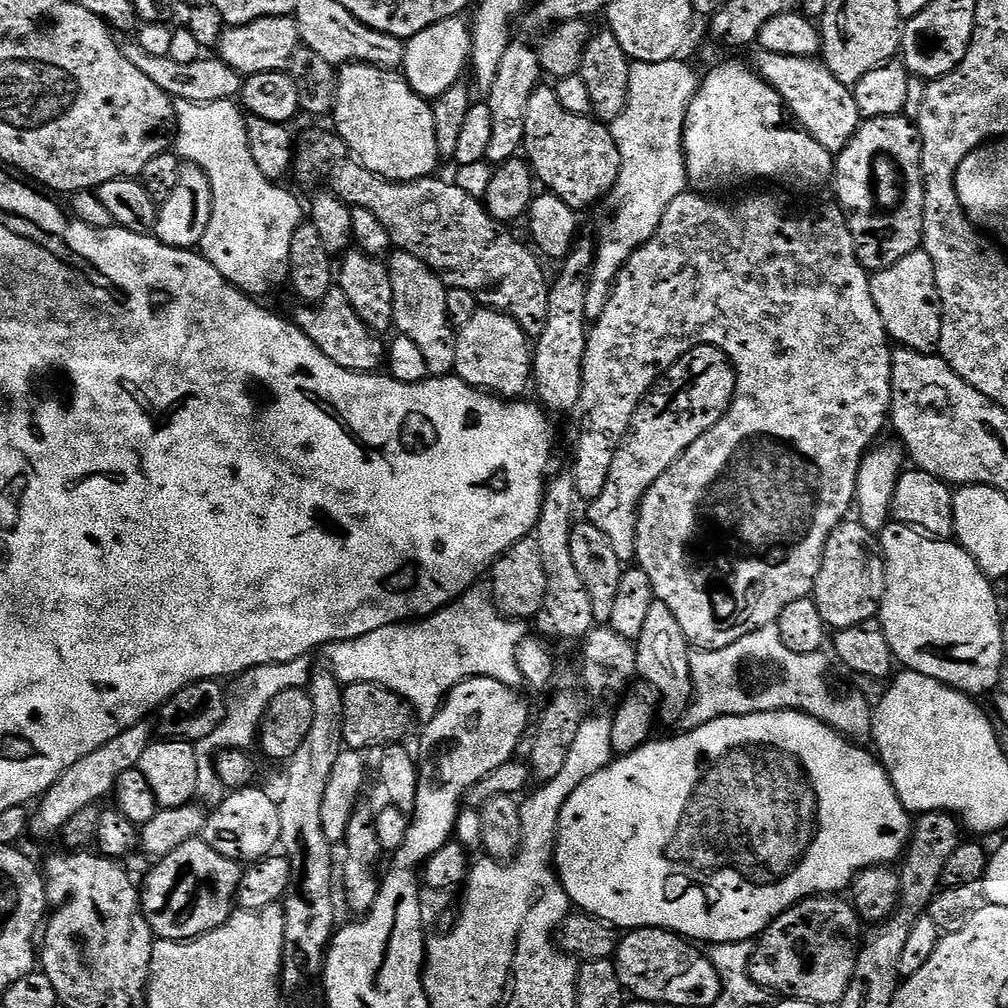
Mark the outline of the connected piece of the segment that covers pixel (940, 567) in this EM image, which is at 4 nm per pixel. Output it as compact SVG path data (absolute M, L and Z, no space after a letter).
M885 523L878 532L878 548L884 558L886 578L878 619L886 634L886 642L890 642L895 663L904 664L900 666L907 671L926 674L926 678L934 678L973 698L980 698L983 692L991 693L997 687L1000 667L1006 660L1002 650L1000 604L992 589L995 588L993 581L980 571L974 558L970 558L961 544L952 540L935 540L933 536L926 536L904 524Z

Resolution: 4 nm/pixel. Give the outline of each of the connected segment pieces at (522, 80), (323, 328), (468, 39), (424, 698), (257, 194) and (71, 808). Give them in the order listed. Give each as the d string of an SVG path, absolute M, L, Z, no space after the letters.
M513 42L508 45L502 62L498 65L498 78L494 86L486 93L486 102L490 106L490 114L494 114L494 127L490 137L490 150L487 163L499 166L508 163L524 147L524 131L526 130L526 106L541 83L540 57L535 47L527 48L524 44Z
M333 286L319 304L300 306L296 316L294 315L294 322L304 331L306 338L310 338L310 342L314 342L314 346L318 346L318 350L322 350L326 358L330 358L330 362L346 370L375 373L379 369L376 367L385 363L385 341L380 341L383 339L371 332L362 318L358 318L358 314L354 314L354 306L350 306L346 294L342 294L338 286Z
M451 16L442 22L434 22L434 26L426 26L422 34L414 34L407 40L402 75L416 95L432 102L462 80L471 54L472 30L469 21L460 16Z
M473 586L453 604L446 605L441 612L433 616L417 619L415 622L405 622L394 626L382 626L382 630L374 630L374 634L366 634L357 640L343 640L326 644L322 655L327 671L336 675L341 685L370 682L378 686L386 686L394 694L398 694L408 703L415 719L421 722L433 720L445 696L452 687L468 680L471 676L496 678L507 688L519 689L522 681L518 670L518 650L520 643L526 638L525 625L518 620L509 620L503 616L492 601L491 591Z
M223 100L199 104L198 102L175 101L176 139L174 151L181 161L198 166L210 178L210 190L214 194L214 206L210 226L199 244L199 251L205 261L218 273L222 280L233 284L238 291L253 298L264 298L271 288L289 279L288 259L290 242L294 239L294 230L305 219L306 208L292 192L280 188L279 183L262 178L258 165L250 154L250 142L246 138L248 121L236 100Z
M141 722L130 726L130 730L118 734L118 738L110 738L106 746L98 746L98 750L86 754L86 758L78 758L78 762L74 762L70 770L62 773L58 782L54 782L54 786L50 786L50 790L46 790L35 805L36 812L34 808L30 816L31 835L52 836L55 832L56 835L63 833L66 822L70 822L78 810L86 810L86 806L91 804L99 805L103 796L111 797L119 776L125 770L138 768L142 754L146 754L146 750L153 744L154 728L150 725L151 723Z

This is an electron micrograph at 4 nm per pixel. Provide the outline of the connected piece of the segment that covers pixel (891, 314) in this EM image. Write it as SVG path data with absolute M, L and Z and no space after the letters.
M923 250L906 254L906 258L898 258L894 266L871 273L868 285L874 298L874 306L878 306L878 314L882 314L882 326L888 332L889 341L895 342L901 348L909 348L927 356L933 355L939 349L940 335L944 332L942 302L930 254Z

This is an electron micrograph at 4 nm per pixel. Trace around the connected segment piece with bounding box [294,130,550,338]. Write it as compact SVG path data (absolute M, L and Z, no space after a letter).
M332 130L308 132L301 140L299 137L294 161L295 176L300 184L320 184L316 186L323 186L352 208L370 210L370 214L374 214L374 218L378 218L378 222L386 226L386 234L390 234L393 245L399 251L414 254L414 258L426 262L426 266L430 266L432 273L442 281L445 288L475 292L481 305L493 308L495 312L506 312L510 318L514 318L514 322L518 322L518 326L522 326L522 330L530 338L539 336L544 329L550 280L547 275L544 277L544 272L540 269L541 261L537 253L527 243L524 245L511 232L511 227L495 220L488 213L483 199L466 193L459 183L447 184L444 180L436 180L437 178L388 180L365 168L348 151L342 137Z

